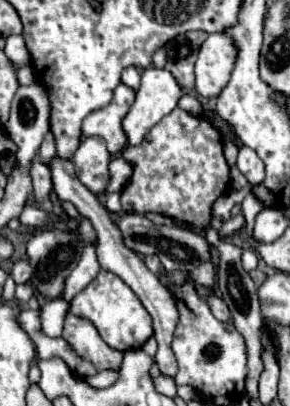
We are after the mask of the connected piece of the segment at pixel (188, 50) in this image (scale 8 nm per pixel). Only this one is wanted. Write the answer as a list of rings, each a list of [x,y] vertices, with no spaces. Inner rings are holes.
[[[189,31],[177,35],[153,55],[153,65],[157,69],[167,69],[169,73],[173,73],[181,89],[193,91],[195,89],[193,65],[197,61],[199,47],[203,45],[205,39],[207,39],[205,31]]]

